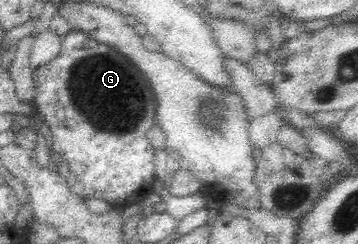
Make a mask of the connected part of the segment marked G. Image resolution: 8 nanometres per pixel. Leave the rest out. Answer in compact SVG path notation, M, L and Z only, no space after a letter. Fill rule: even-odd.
M72 29L62 38L61 50L58 52L58 55L52 61L33 68L32 72L32 81L35 87L35 96L33 97L32 104L37 114L42 117L42 121L46 123L48 131L50 131L52 136L51 148L66 159L68 168L72 172L71 182L80 191L84 199L104 200L117 207L128 207L130 204L139 203L152 193L156 179L154 164L156 150L148 143L147 139L148 131L156 128L156 123L154 123L154 117L156 117L154 95L152 95L152 89L150 89L149 80L133 64L133 61L126 59L122 53L118 53L114 46L98 43L95 37L91 37L83 31Z

